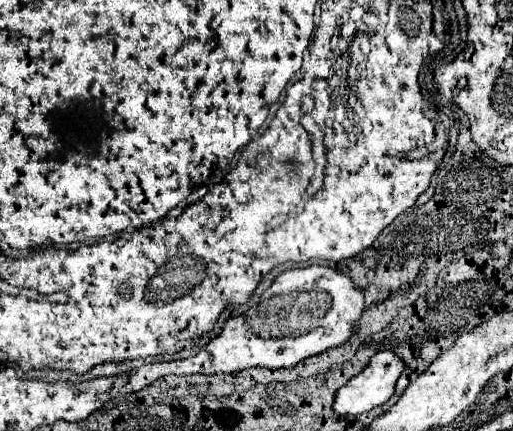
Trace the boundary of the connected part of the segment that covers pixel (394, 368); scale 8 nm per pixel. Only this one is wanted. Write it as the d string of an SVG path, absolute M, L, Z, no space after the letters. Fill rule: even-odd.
M389 349L375 353L371 363L359 375L355 375L345 387L341 387L337 391L333 409L339 415L359 415L359 413L367 413L367 411L375 409L375 407L381 407L395 393L395 383L397 383L401 371L403 371L403 359L399 359L399 355L393 355L393 351L389 351Z

